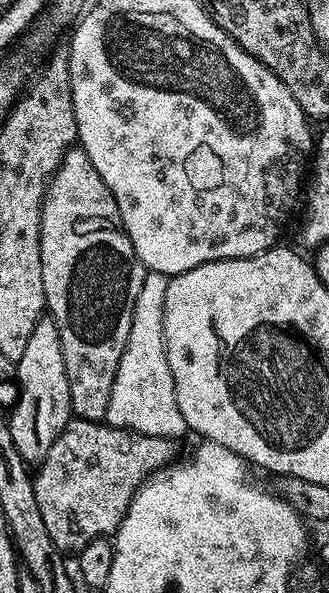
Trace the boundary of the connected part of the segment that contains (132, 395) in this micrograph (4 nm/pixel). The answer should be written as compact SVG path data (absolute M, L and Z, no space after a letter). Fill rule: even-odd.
M146 270L143 289L139 289L139 298L135 301L135 313L131 313L131 333L127 337L127 345L115 373L115 385L111 385L111 401L107 405L104 422L110 427L122 427L124 431L137 431L141 435L177 441L181 434L189 431L189 426L187 421L183 421L183 413L179 413L171 365L167 365L165 352L165 298L169 280L170 276Z

